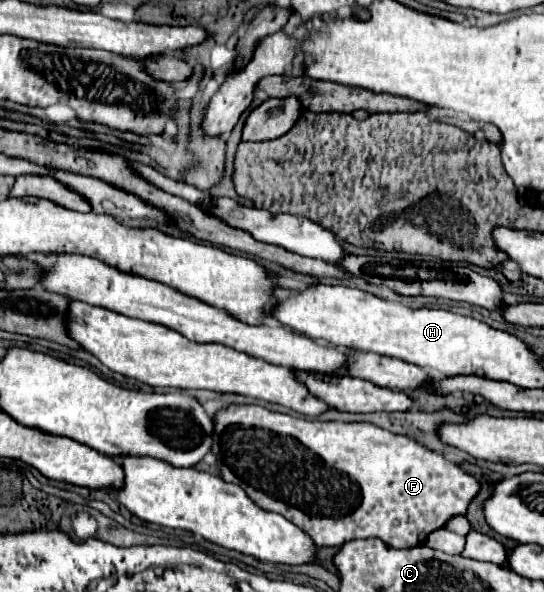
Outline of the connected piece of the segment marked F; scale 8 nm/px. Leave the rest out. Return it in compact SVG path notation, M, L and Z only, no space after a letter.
M232 405L228 409L222 409L216 419L214 419L214 433L212 433L212 453L220 459L222 463L222 479L234 485L240 485L248 497L260 505L262 509L274 511L284 515L288 521L292 521L294 525L298 525L300 529L304 529L318 547L340 547L348 541L354 539L368 539L368 537L378 537L382 539L386 545L396 547L396 549L406 549L406 547L416 547L422 545L426 541L426 537L436 531L446 527L446 523L456 517L456 515L466 515L466 509L470 505L470 501L480 493L480 481L474 479L472 475L468 475L460 465L448 461L442 453L430 451L424 445L420 445L418 441L404 437L404 435L394 435L388 433L372 423L338 423L338 421L310 421L304 417L290 417L284 413L274 413L268 411L260 405Z

